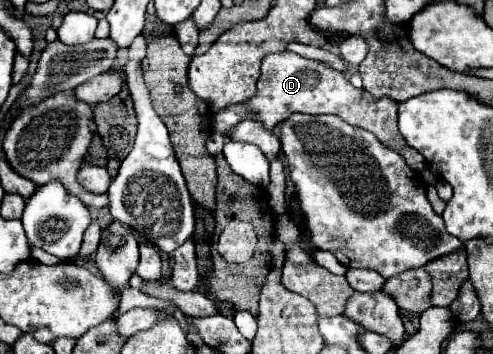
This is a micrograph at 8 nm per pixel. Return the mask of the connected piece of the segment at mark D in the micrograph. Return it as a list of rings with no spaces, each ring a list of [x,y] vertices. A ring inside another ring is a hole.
[[[292,51],[270,53],[264,57],[262,75],[258,79],[258,93],[252,99],[248,99],[248,103],[242,103],[240,107],[244,111],[236,111],[236,105],[232,105],[232,107],[216,113],[214,121],[212,121],[212,129],[216,133],[226,135],[226,131],[244,117],[256,117],[264,123],[264,127],[272,129],[276,123],[284,121],[284,117],[288,117],[296,111],[310,113],[310,115],[330,113],[330,115],[338,115],[340,119],[344,119],[356,127],[362,127],[362,129],[374,133],[382,145],[386,145],[388,149],[392,149],[396,153],[402,153],[408,167],[412,167],[416,173],[422,173],[426,169],[424,157],[416,149],[408,147],[404,137],[398,131],[398,125],[396,125],[398,103],[394,99],[390,99],[390,97],[378,99],[372,93],[368,93],[366,89],[356,89],[342,71],[332,69],[330,65],[326,65],[322,61],[306,59]]]

